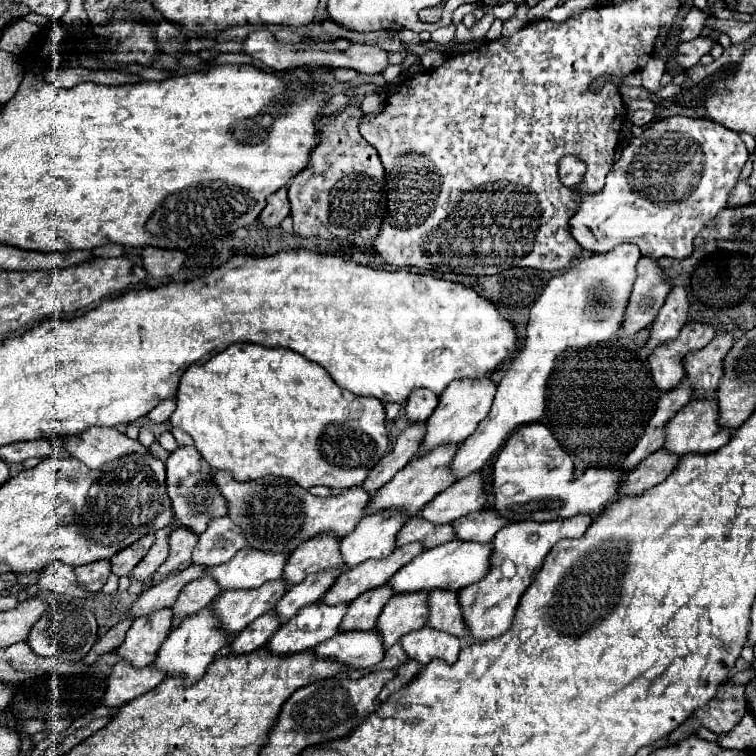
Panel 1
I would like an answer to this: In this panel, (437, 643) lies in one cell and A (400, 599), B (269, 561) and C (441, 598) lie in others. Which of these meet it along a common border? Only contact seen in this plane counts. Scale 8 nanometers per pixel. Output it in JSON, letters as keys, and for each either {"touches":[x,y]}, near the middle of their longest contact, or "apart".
{"A":{"touches":[410,632]},"B":"apart","C":{"touches":[444,632]}}

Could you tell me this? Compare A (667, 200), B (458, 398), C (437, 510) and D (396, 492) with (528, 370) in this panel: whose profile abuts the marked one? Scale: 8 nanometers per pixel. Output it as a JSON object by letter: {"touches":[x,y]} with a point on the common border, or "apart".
{"A":{"touches":[616,245]},"B":{"touches":[484,417]},"C":{"touches":[469,474]},"D":{"touches":[452,461]}}

